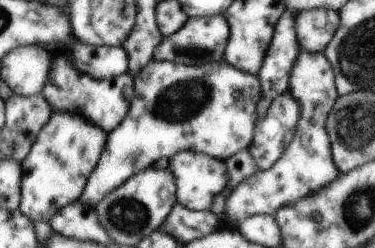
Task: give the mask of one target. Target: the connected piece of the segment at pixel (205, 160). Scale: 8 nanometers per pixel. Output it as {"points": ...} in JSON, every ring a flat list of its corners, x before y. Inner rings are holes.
{"points":[[178,152,169,159,168,167,177,183,177,203,191,210,210,210,218,194,222,194,229,184,229,175,224,160,217,160,204,152]]}

